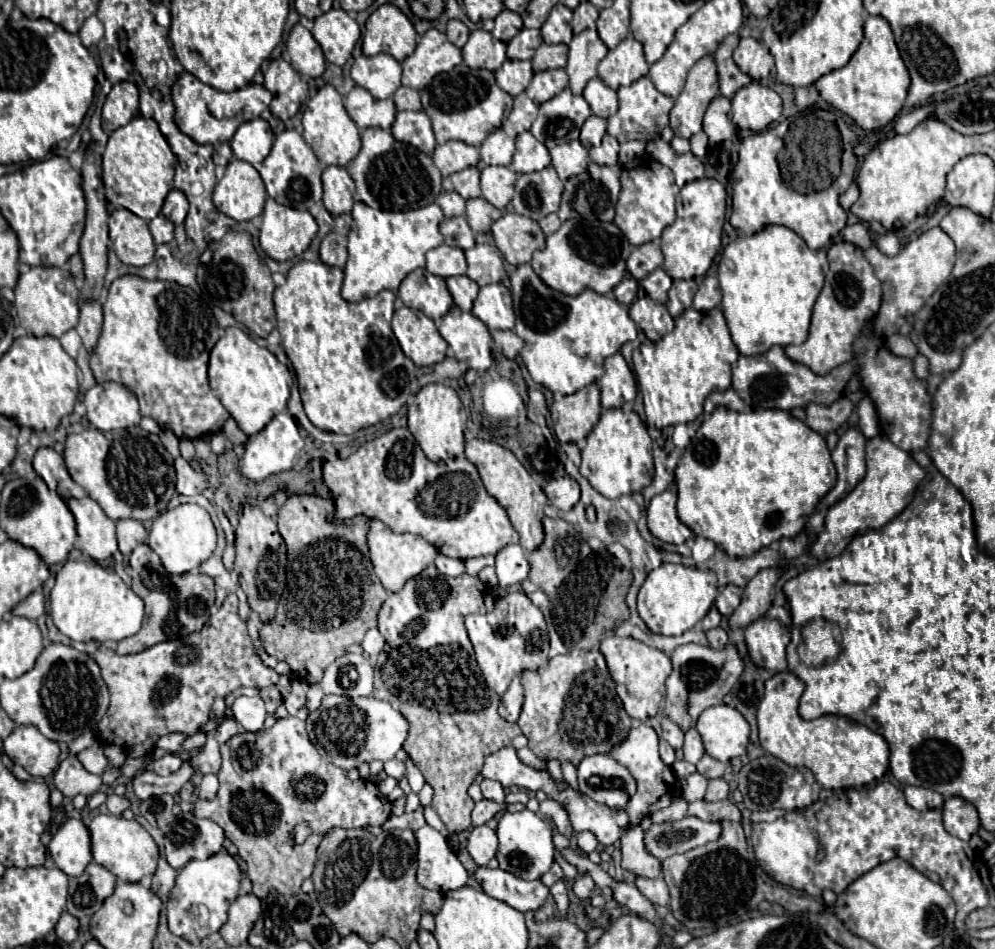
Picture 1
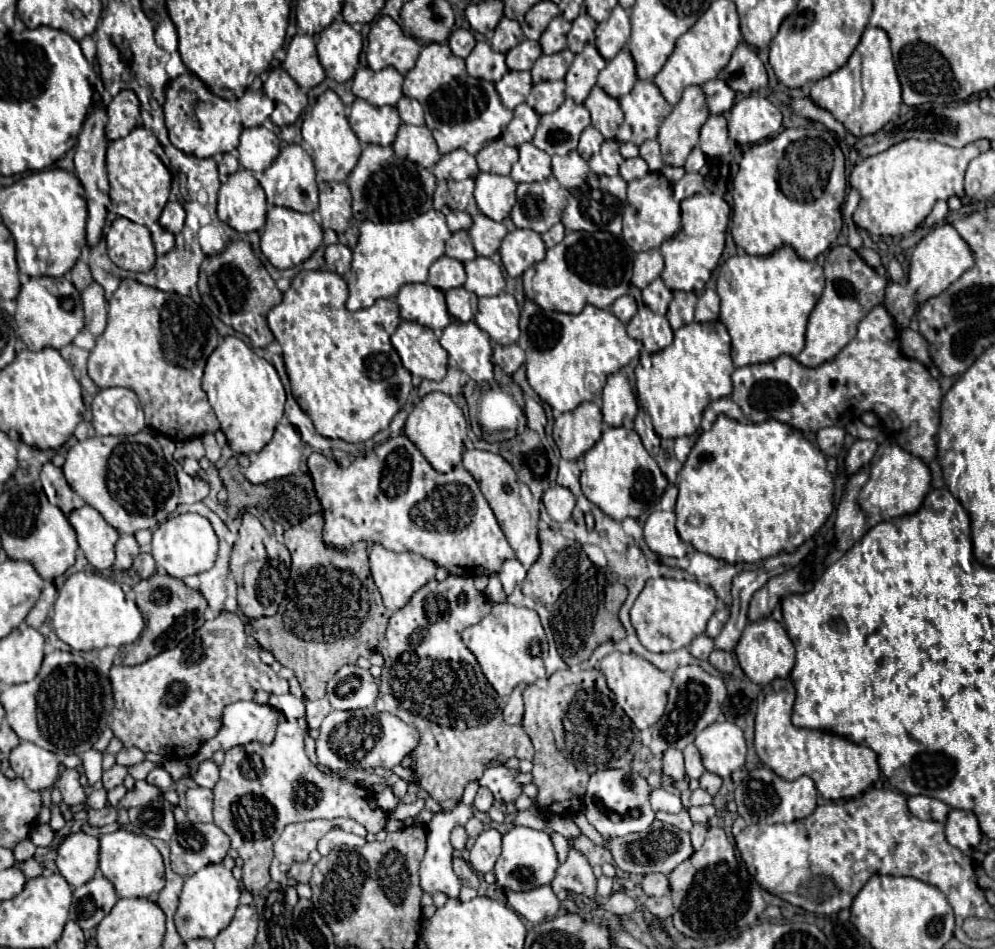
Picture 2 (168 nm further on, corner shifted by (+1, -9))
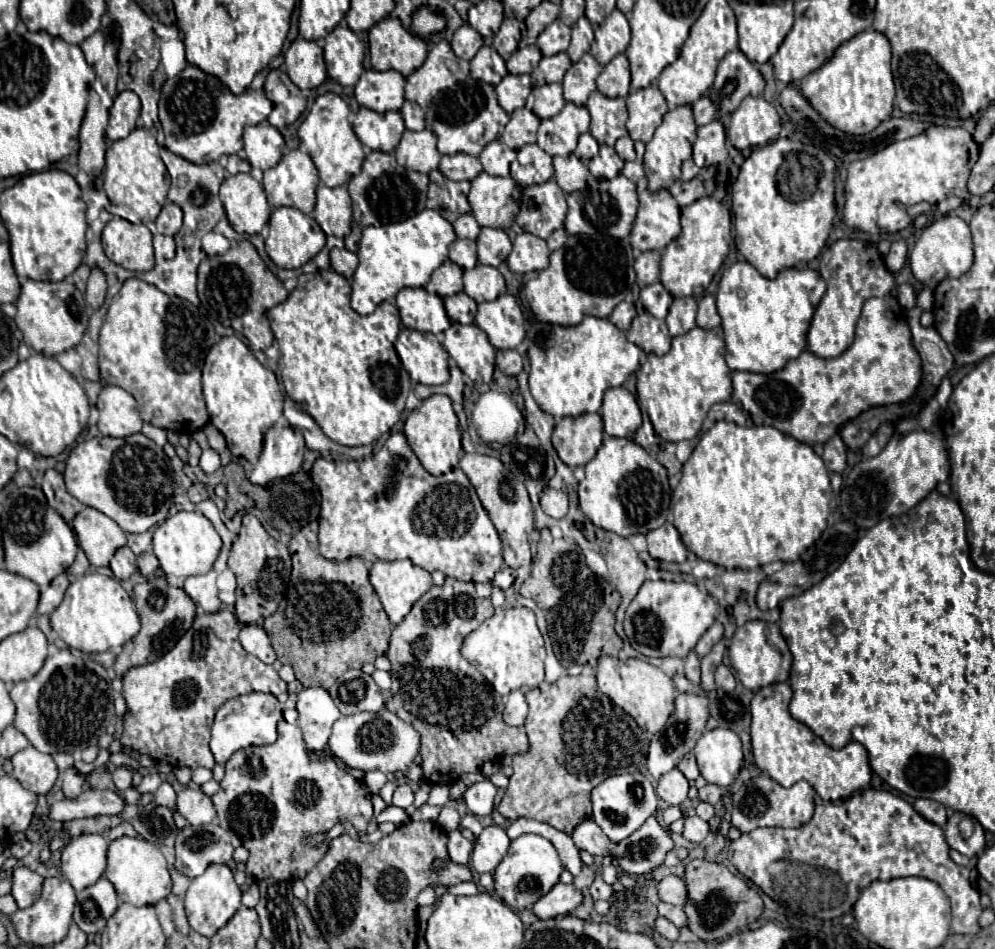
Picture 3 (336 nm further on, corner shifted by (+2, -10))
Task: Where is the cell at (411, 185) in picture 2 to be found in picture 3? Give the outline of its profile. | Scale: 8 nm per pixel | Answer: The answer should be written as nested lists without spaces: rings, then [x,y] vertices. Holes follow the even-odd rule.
[[[370,151],[364,159],[362,173],[354,175],[348,183],[348,191],[352,203],[360,211],[362,225],[386,225],[418,215],[426,203],[426,187],[428,187],[428,175],[400,167],[392,153],[382,153],[382,151]]]

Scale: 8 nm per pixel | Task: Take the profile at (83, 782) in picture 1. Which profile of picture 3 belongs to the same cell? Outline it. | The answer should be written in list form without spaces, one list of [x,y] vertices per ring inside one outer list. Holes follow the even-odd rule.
[[[68,767],[62,773],[62,791],[68,799],[74,799],[82,793],[82,787],[86,783],[86,775],[80,773],[76,767]]]

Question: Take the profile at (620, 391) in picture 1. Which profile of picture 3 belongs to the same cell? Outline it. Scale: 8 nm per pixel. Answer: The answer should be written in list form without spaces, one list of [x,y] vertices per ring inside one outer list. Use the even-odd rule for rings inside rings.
[[[624,387],[608,389],[604,393],[604,403],[600,409],[604,431],[612,437],[624,437],[632,439],[636,429],[642,425],[640,407],[630,391]]]

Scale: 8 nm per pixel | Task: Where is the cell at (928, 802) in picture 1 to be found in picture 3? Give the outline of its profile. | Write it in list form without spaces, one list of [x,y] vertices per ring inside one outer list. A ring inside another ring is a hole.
[[[916,799],[914,801],[914,807],[916,811],[920,811],[920,815],[924,815],[924,819],[928,819],[930,823],[936,823],[940,827],[944,827],[946,819],[948,819],[948,813],[946,813],[946,807],[938,801],[932,801],[932,799]]]

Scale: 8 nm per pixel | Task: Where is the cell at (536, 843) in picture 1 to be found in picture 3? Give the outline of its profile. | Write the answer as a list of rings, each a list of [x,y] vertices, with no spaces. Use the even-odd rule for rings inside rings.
[[[522,835],[510,843],[510,849],[506,857],[500,861],[498,869],[494,871],[494,883],[496,883],[496,895],[512,909],[512,911],[524,911],[530,909],[542,895],[546,895],[560,879],[560,873],[564,871],[556,847],[540,837],[540,835]]]

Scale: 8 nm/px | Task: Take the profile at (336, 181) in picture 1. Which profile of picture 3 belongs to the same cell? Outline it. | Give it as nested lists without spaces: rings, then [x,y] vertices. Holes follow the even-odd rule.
[[[320,185],[316,191],[316,207],[312,217],[326,235],[346,237],[351,232],[352,223],[352,199],[348,189],[344,185],[334,189]]]

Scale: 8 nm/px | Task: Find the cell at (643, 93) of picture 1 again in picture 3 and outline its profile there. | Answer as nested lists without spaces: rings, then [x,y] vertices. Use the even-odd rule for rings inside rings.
[[[650,85],[640,91],[630,91],[628,95],[628,135],[634,141],[648,143],[662,123],[662,115],[668,111],[666,99],[658,87]]]

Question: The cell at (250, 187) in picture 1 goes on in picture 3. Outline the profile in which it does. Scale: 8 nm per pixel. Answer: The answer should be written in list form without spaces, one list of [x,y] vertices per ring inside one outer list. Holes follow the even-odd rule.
[[[248,173],[230,175],[220,185],[228,221],[236,233],[256,235],[270,219],[270,207],[262,185]]]

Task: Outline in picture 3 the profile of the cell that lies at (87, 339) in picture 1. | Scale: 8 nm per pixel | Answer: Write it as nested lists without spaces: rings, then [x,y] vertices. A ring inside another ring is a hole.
[[[94,267],[88,279],[86,301],[88,305],[92,305],[92,309],[98,309],[104,303],[104,297],[106,297],[106,277],[98,267]]]

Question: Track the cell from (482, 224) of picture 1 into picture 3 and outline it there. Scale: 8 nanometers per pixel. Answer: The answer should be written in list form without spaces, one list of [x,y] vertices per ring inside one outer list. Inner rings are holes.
[[[482,227],[476,245],[478,245],[478,263],[490,267],[500,267],[500,263],[504,263],[508,253],[512,251],[512,243],[502,229]]]

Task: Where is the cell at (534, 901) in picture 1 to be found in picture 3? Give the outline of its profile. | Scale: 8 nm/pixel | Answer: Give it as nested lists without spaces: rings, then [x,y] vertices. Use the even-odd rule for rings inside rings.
[[[556,883],[554,889],[542,899],[538,899],[532,909],[538,919],[552,919],[558,915],[568,915],[582,903],[582,899],[584,899],[582,891],[576,889],[572,883],[570,885]]]

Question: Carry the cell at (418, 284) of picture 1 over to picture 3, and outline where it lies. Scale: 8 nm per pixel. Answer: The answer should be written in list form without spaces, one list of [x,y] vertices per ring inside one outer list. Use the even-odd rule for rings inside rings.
[[[406,287],[396,295],[396,305],[404,327],[428,333],[444,333],[452,321],[444,311],[444,303],[438,295],[428,293],[426,289]]]

